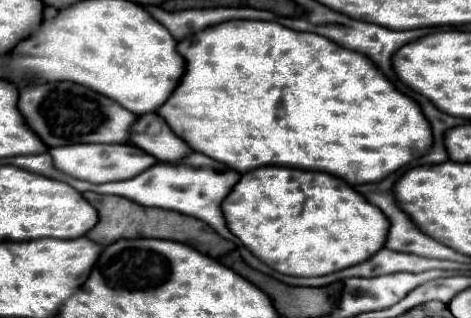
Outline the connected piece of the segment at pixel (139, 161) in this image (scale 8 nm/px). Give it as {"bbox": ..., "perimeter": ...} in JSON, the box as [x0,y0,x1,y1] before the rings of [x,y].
{"bbox":[48,143,156,183],"perimeter":[[[132,143],[124,145],[66,145],[66,147],[56,147],[48,151],[54,159],[54,165],[72,175],[80,177],[90,183],[112,183],[112,181],[126,181],[136,175],[140,175],[144,169],[150,169],[156,165],[156,157],[144,153],[142,149],[136,149]]]}

